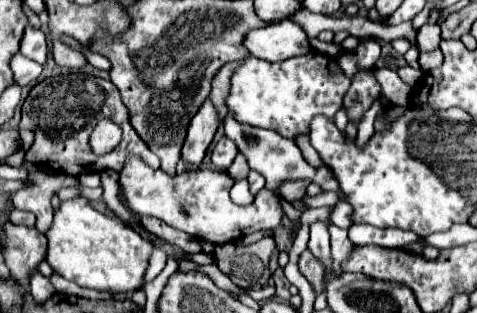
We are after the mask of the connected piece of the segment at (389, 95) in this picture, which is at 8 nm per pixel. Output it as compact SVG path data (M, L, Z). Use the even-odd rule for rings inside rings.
M375 67L373 69L373 77L377 77L377 83L383 89L383 97L389 99L393 105L399 105L399 107L409 107L411 105L409 97L411 97L413 89L399 79L395 69Z

